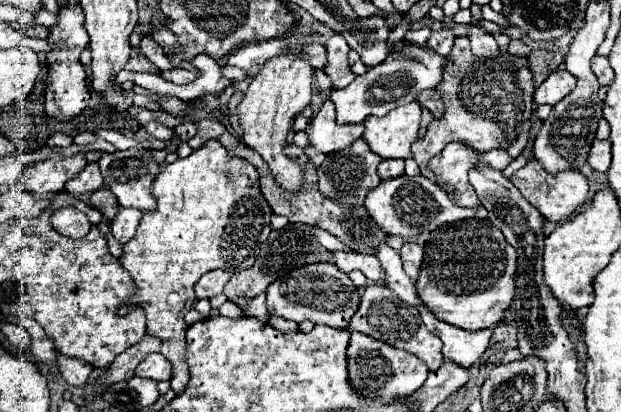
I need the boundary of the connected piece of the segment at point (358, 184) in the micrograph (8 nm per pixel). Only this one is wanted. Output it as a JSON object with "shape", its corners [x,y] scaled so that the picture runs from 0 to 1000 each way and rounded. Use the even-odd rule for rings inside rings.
{"shape":[[[568,352],[556,367],[543,367],[536,376],[527,376],[520,400],[510,410],[514,420],[514,464],[543,488],[543,493],[556,493],[556,498],[585,498],[588,473],[607,454],[607,444],[614,439],[607,425],[607,400],[614,396],[614,381],[607,371],[601,371],[594,362],[594,352]]]}

